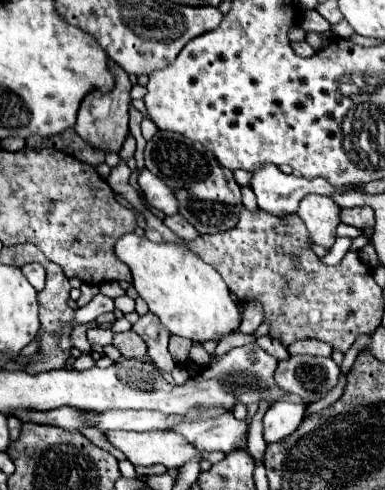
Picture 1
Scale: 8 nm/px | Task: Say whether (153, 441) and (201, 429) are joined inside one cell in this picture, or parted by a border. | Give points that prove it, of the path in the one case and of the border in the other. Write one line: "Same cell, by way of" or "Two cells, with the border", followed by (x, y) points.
Two cells, with the border (172, 429), (173, 431), (182, 434), (182, 436), (186, 438), (187, 441), (193, 442), (200, 450), (220, 451), (225, 453)

